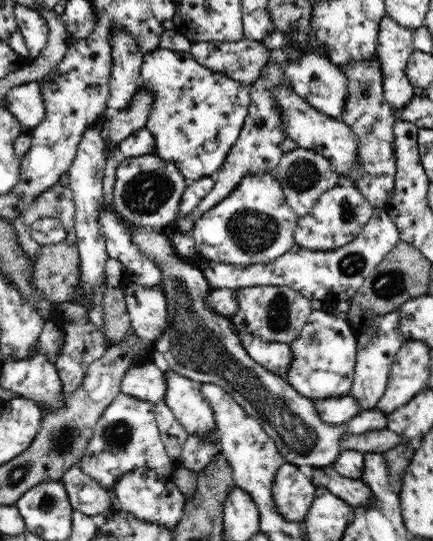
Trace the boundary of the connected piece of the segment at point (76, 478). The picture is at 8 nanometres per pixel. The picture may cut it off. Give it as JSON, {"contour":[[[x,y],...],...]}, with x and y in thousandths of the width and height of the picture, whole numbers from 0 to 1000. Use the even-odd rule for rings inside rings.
{"contour":[[[182,861],[150,871],[141,884],[169,945],[185,945],[215,957],[242,954],[263,939],[263,915],[201,880]]]}

